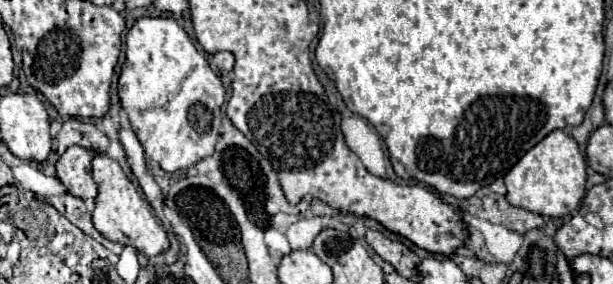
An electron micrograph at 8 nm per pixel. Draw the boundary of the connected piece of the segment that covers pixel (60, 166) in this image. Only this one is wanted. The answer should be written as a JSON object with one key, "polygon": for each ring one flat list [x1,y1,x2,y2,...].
{"polygon":[[82,146,68,148,56,162,56,172,60,182,68,188,72,196,82,200,96,198,96,182,92,178,92,158,94,154]]}

